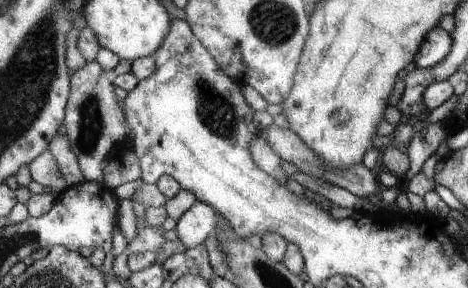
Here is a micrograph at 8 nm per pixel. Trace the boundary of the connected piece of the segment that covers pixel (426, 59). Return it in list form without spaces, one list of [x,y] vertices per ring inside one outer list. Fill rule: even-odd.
[[[436,26],[419,46],[419,52],[414,57],[415,66],[424,69],[440,64],[451,53],[451,46],[452,34]]]

